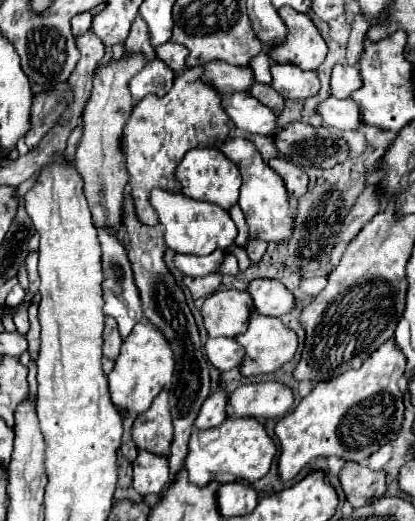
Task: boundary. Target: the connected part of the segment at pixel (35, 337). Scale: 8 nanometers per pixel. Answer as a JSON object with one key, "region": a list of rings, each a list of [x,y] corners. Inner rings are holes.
{"region":[[[33,303],[28,308],[30,329],[27,333],[26,338],[28,341],[28,352],[30,355],[30,359],[34,361],[37,360],[40,349],[41,327],[37,314],[38,314],[38,305]]]}

